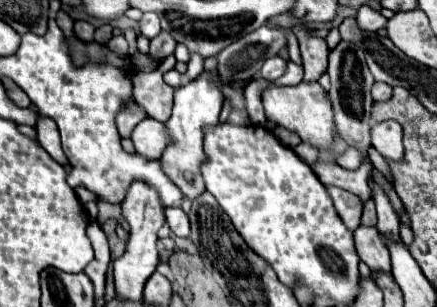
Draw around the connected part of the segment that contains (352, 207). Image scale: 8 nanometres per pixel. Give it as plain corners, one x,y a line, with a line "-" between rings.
327,187
327,191
329,191
331,199
335,201
335,209
337,209
341,221
354,233
361,221
361,209
363,209
361,199
349,191
339,189
339,187

